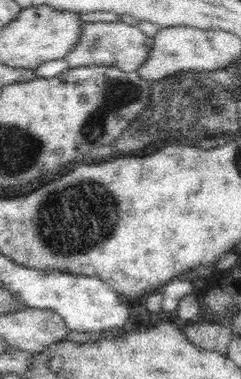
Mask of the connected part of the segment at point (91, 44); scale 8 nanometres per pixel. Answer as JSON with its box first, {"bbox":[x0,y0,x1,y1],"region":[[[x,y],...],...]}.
{"bbox":[65,21,153,72],"region":[[[124,21],[85,22],[81,30],[81,41],[65,57],[69,68],[78,66],[116,66],[125,72],[137,71],[149,59],[153,49],[153,38],[145,36],[138,26]]]}

